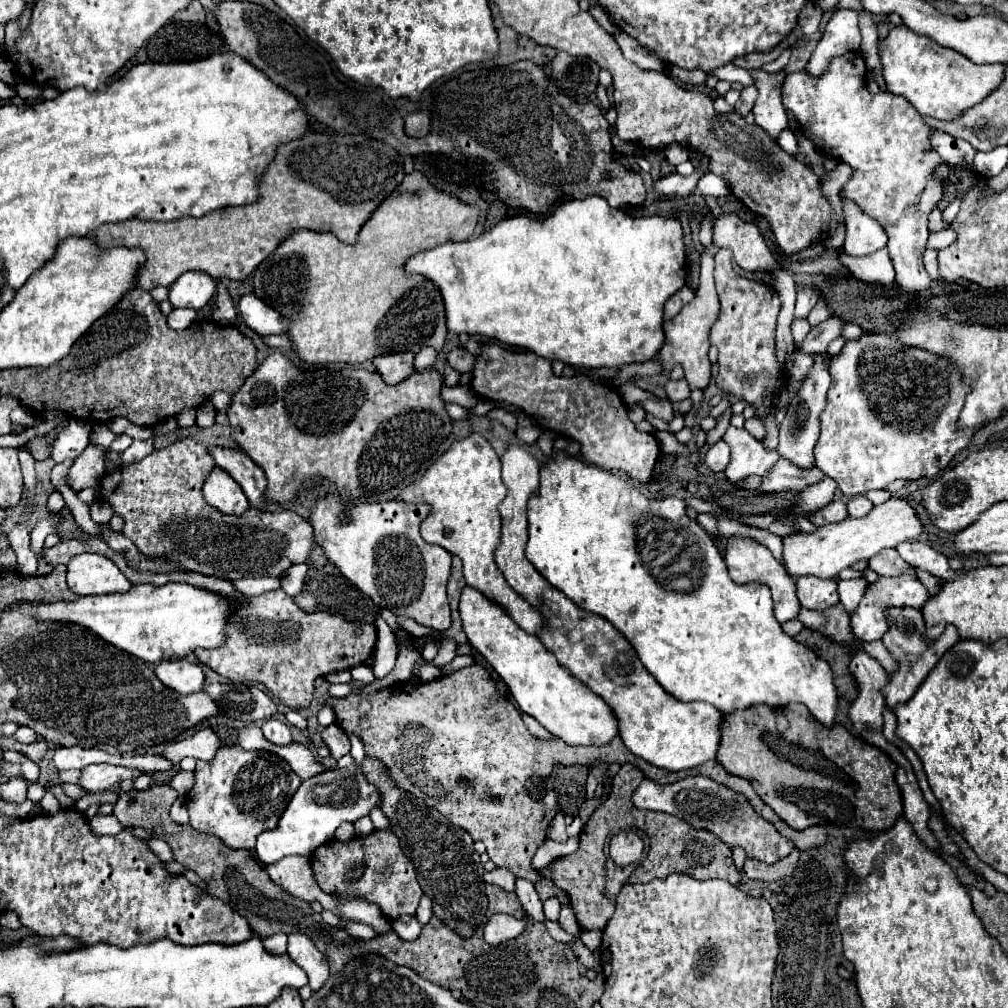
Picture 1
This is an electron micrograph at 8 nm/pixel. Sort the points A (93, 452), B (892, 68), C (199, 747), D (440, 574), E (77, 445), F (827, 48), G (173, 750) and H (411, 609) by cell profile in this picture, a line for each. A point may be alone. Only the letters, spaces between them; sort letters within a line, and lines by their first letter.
A
B
C G
D H
E
F

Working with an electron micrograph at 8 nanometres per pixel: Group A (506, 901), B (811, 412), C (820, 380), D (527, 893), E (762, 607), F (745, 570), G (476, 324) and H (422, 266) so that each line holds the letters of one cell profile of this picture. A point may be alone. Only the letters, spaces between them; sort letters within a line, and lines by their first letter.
A
B C
D
E
F
G H

